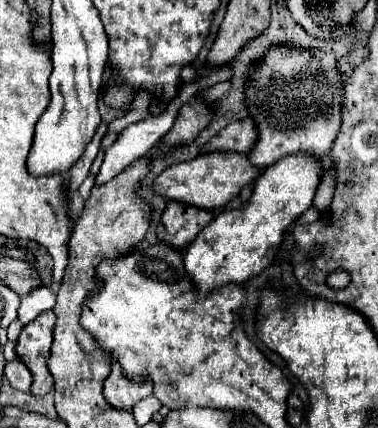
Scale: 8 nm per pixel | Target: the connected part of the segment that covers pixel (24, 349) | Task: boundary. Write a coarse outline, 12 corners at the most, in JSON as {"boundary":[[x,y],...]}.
{"boundary":[[52,311],[22,327],[16,353],[34,379],[30,393],[54,387],[47,367],[56,315]]}

